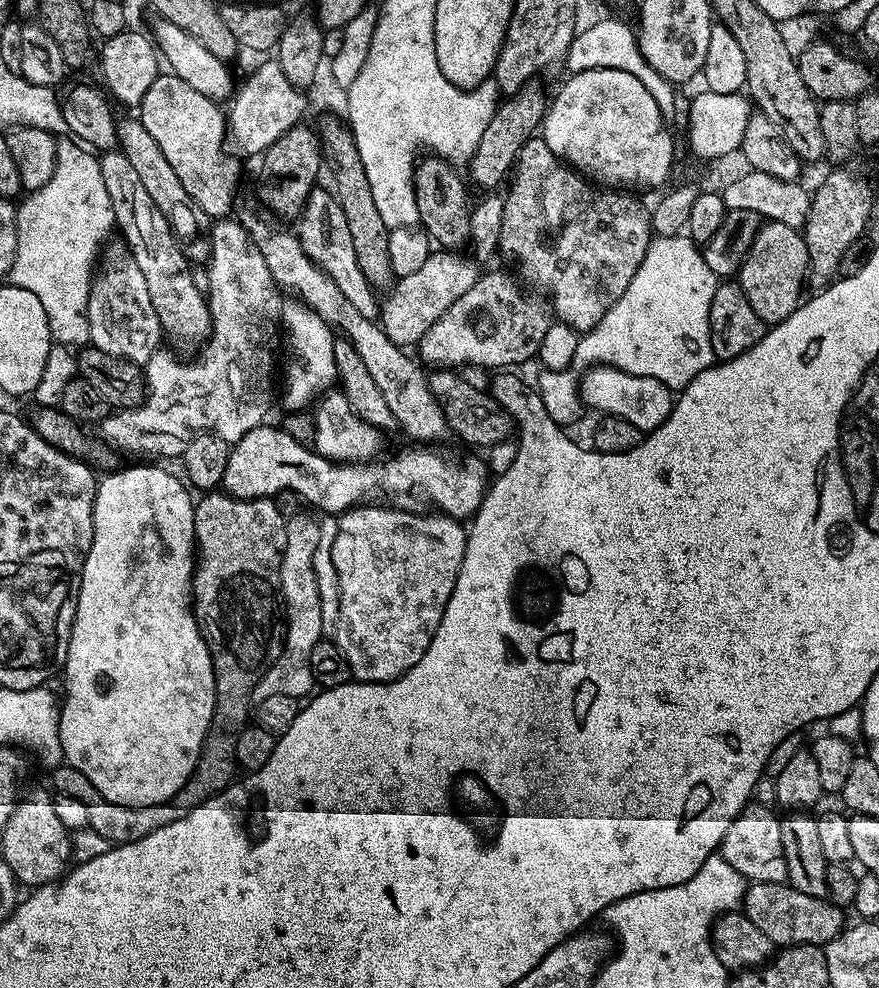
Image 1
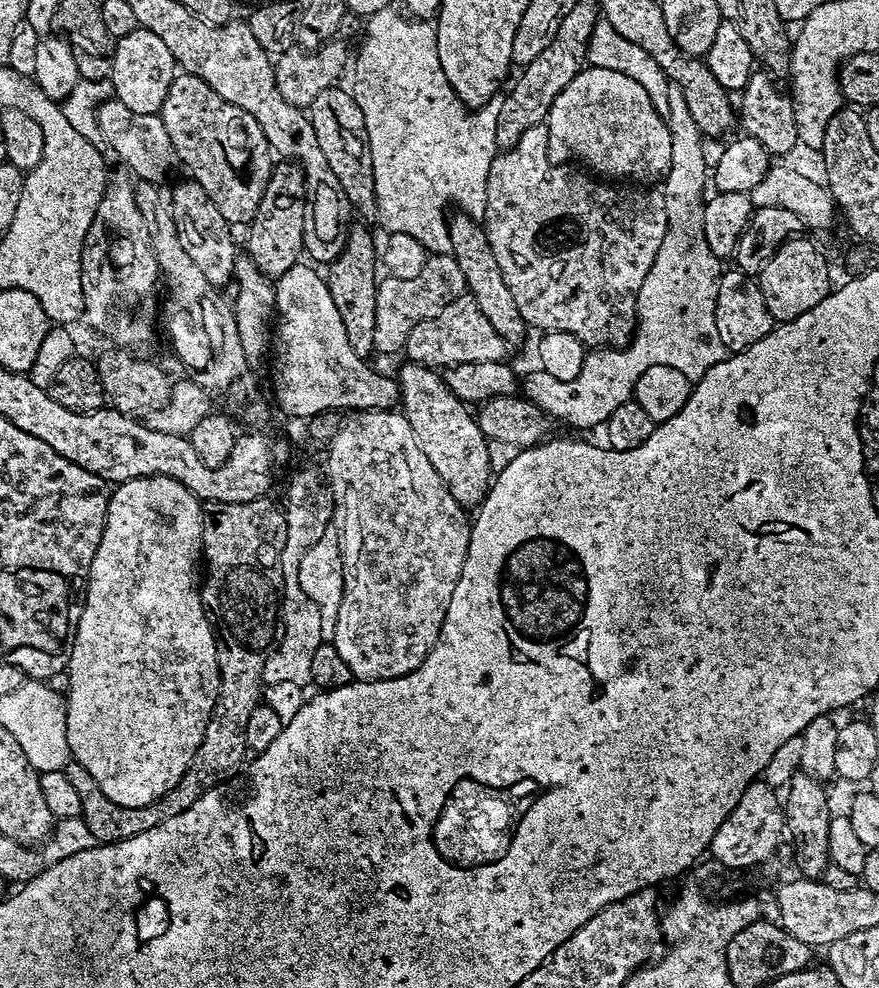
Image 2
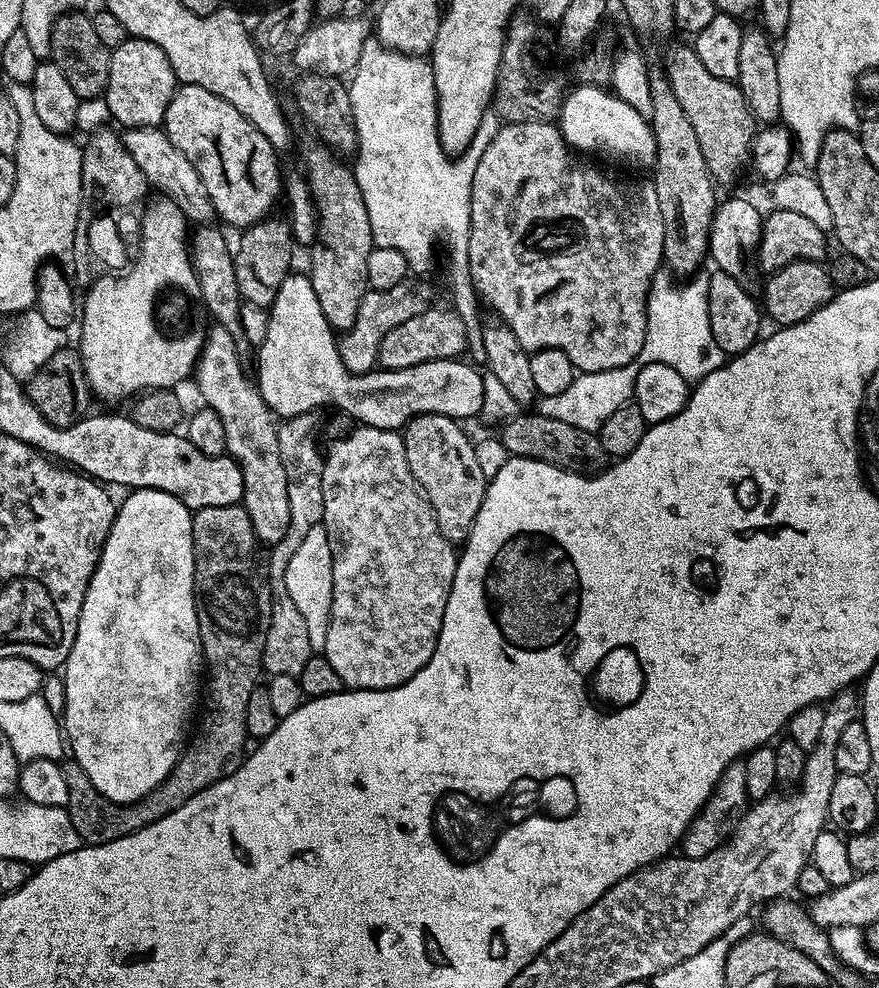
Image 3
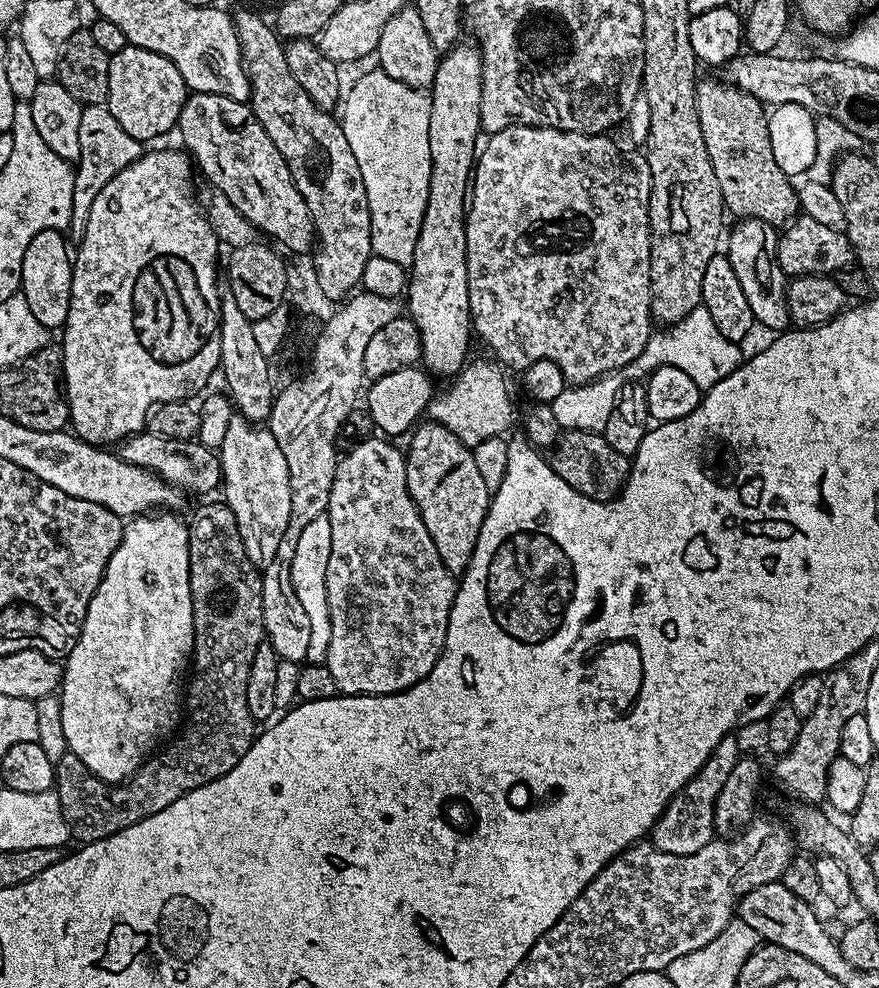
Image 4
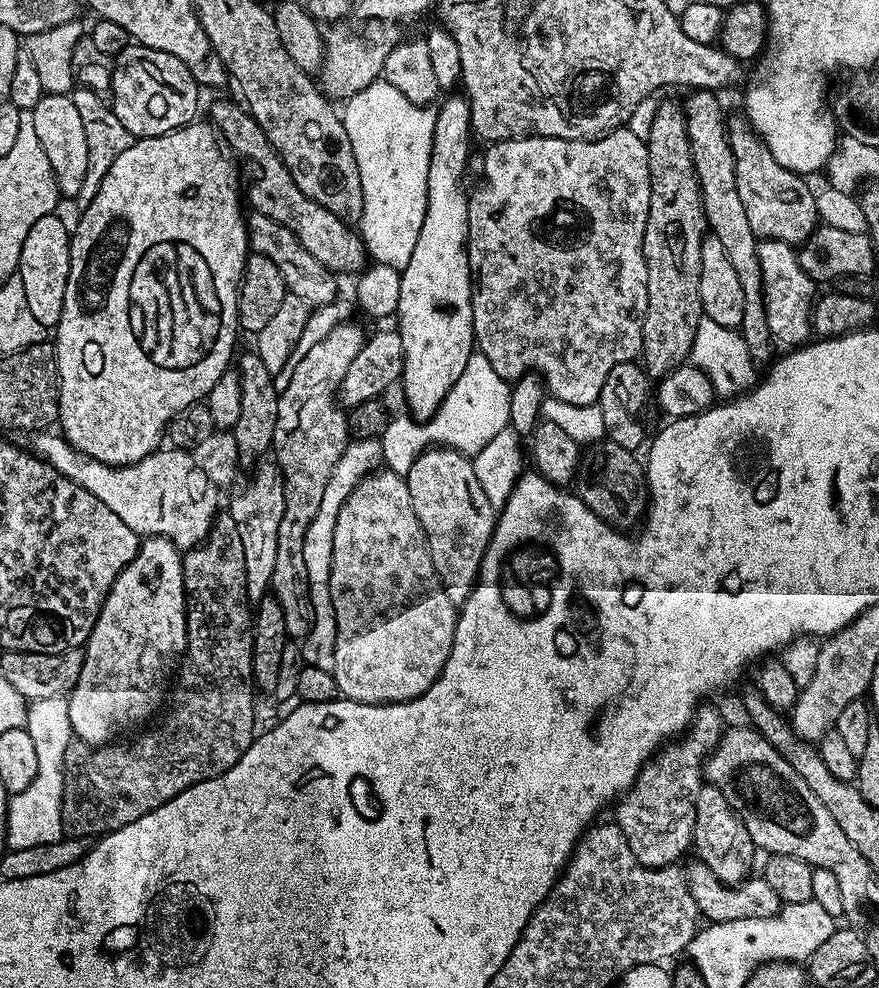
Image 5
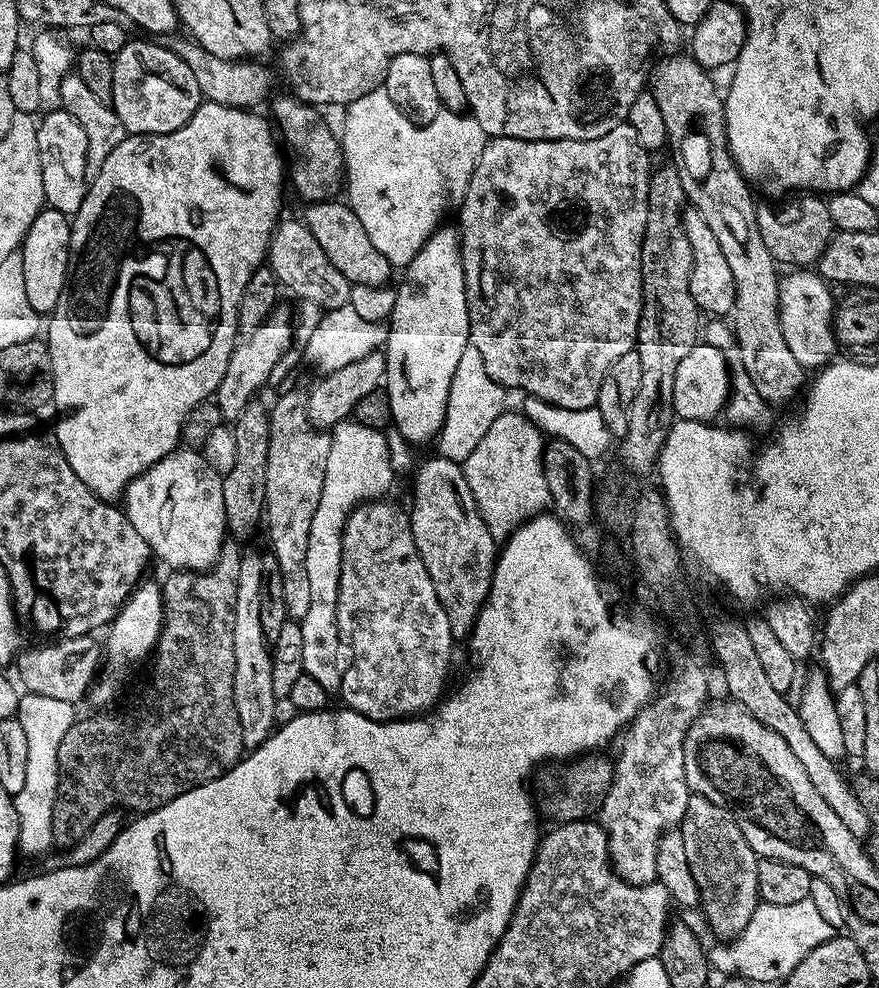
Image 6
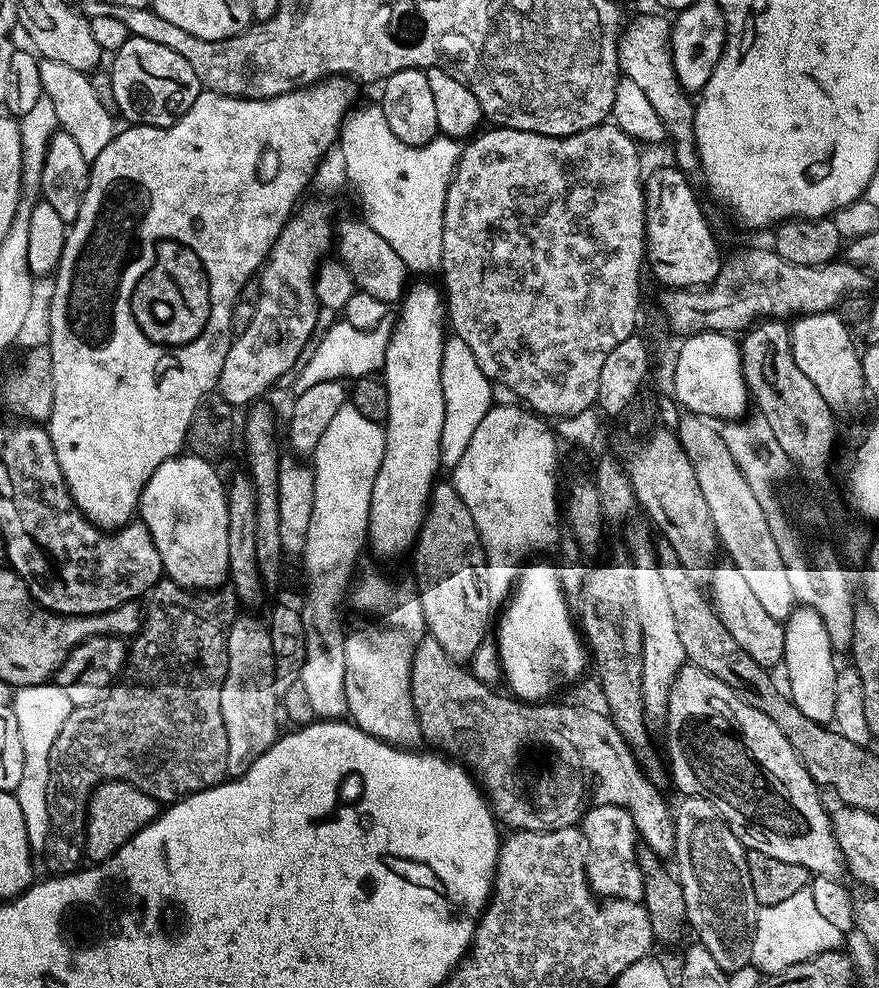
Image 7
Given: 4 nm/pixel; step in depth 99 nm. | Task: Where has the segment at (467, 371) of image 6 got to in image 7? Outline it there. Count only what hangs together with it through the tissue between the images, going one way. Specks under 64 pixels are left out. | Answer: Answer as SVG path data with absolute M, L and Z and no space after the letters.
M455 334L449 335L442 350L442 394L446 414L442 422L442 442L440 443L440 462L450 470L466 454L466 446L470 446L470 438L474 438L474 430L478 430L482 418L494 406L492 403L493 381L482 374L482 366L474 359L474 350L462 342Z

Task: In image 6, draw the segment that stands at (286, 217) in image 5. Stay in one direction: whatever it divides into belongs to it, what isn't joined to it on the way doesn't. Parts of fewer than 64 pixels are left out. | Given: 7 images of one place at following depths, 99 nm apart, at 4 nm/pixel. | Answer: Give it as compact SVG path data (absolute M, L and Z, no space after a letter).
M335 199L312 202L307 207L302 213L304 225L308 227L310 234L314 234L314 238L318 238L318 246L322 246L326 258L330 258L330 262L334 262L334 266L342 270L348 281L362 286L385 286L391 281L388 279L394 272L393 264L388 261L386 254L382 254L382 250L374 246L374 242L370 242L362 222L358 222L358 214L354 214L348 203Z

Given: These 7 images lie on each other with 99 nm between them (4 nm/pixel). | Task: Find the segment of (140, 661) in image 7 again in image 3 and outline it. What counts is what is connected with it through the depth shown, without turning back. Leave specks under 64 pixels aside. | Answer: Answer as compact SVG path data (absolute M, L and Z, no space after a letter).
M240 504L195 509L192 533L196 555L200 647L206 665L206 703L198 727L190 743L180 753L180 760L171 774L134 804L115 804L107 800L92 785L90 778L86 778L76 760L65 759L62 767L68 791L66 807L81 841L113 840L150 826L158 822L158 818L166 818L166 814L178 810L178 806L194 798L194 794L214 786L214 782L222 778L232 776L244 762L244 743L250 740L246 730L246 702L250 702L250 694L258 686L259 680L256 679L262 676L266 634L272 621L272 582L265 561L259 560L262 544L254 534L250 514Z

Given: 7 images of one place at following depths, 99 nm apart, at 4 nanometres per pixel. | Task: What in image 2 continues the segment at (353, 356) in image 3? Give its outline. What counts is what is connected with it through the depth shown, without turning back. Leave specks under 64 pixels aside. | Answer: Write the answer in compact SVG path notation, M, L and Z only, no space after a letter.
M434 254L425 259L423 267L417 272L411 273L408 278L398 278L396 274L388 274L388 277L381 279L376 286L375 294L375 328L372 339L373 349L378 353L392 354L399 353L408 337L408 332L418 326L418 322L424 322L427 318L432 318L463 291L463 280L461 271L457 266L455 257L448 254Z

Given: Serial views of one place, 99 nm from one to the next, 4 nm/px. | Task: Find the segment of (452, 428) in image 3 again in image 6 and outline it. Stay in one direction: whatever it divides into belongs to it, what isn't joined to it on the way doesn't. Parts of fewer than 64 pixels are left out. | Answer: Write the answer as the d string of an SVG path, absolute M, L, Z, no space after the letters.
M439 454L433 457L417 470L416 481L412 484L410 519L414 546L418 546L418 554L430 574L430 582L434 582L434 590L438 590L453 637L467 637L492 585L498 541L490 534L474 502L463 467Z

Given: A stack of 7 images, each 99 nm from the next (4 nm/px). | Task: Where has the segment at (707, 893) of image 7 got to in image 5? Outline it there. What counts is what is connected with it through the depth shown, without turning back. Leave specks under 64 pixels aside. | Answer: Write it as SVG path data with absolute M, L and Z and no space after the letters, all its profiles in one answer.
M705 783L698 794L692 848L697 858L704 863L701 865L723 884L739 886L744 880L749 879L751 872L748 871L752 868L752 859L758 856L758 849L746 826L734 811L729 793L723 792L715 784Z

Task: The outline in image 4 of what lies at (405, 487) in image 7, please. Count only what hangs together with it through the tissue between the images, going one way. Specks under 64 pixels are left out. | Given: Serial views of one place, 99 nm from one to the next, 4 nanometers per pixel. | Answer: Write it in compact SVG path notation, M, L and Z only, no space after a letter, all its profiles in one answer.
M456 44L439 57L437 76L430 87L430 194L406 289L406 312L418 326L423 367L436 378L455 377L469 363L468 343L474 340L464 221L478 141L482 136L480 111L484 79L479 47L467 48L464 44Z

